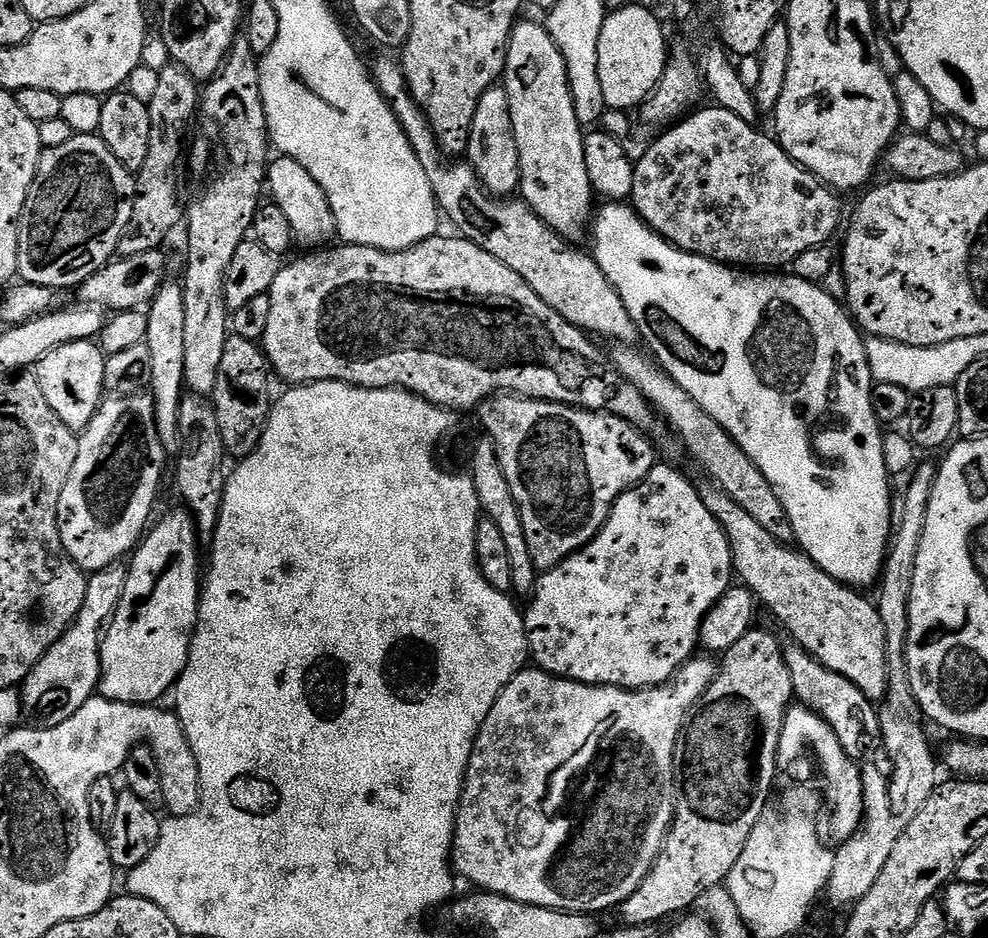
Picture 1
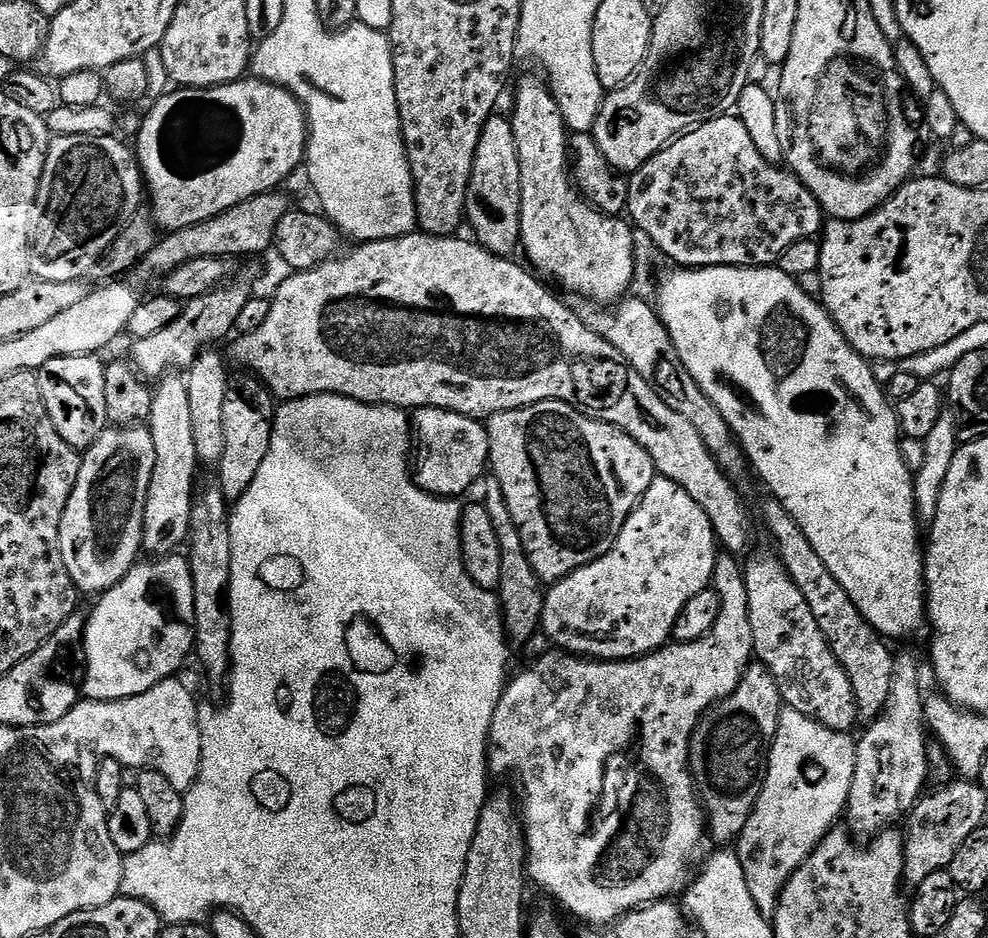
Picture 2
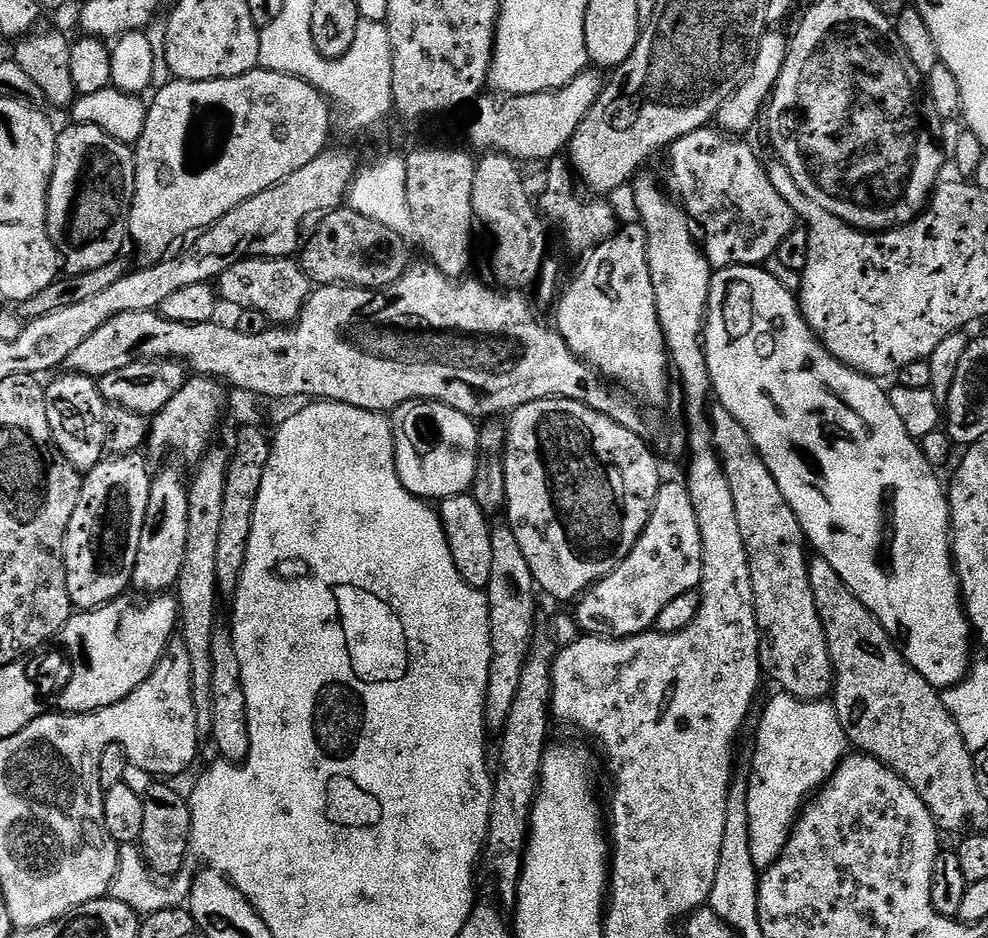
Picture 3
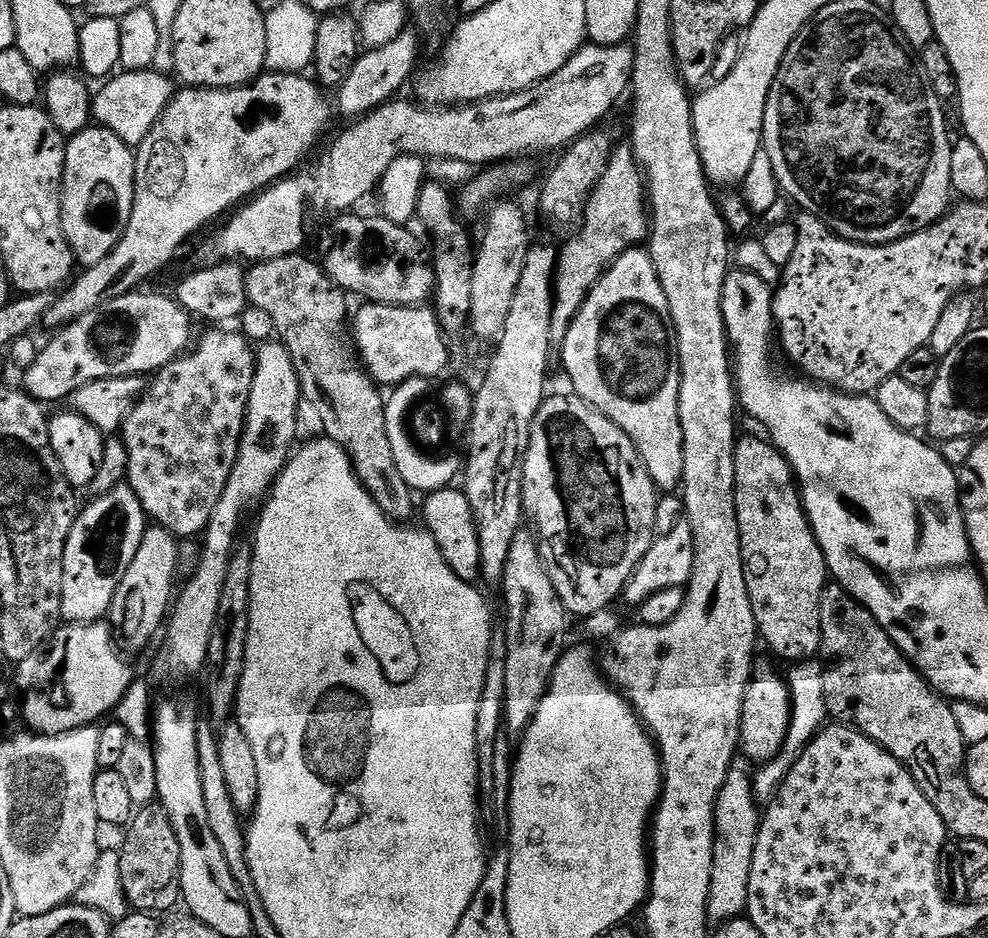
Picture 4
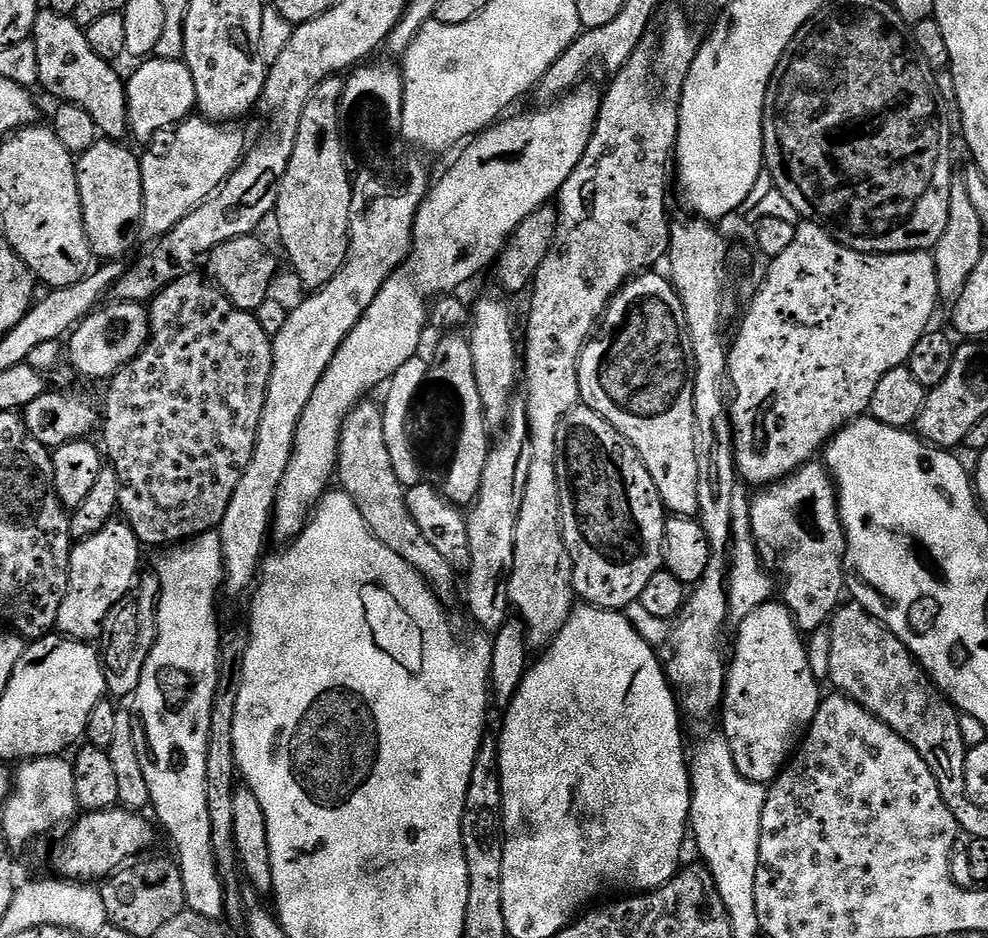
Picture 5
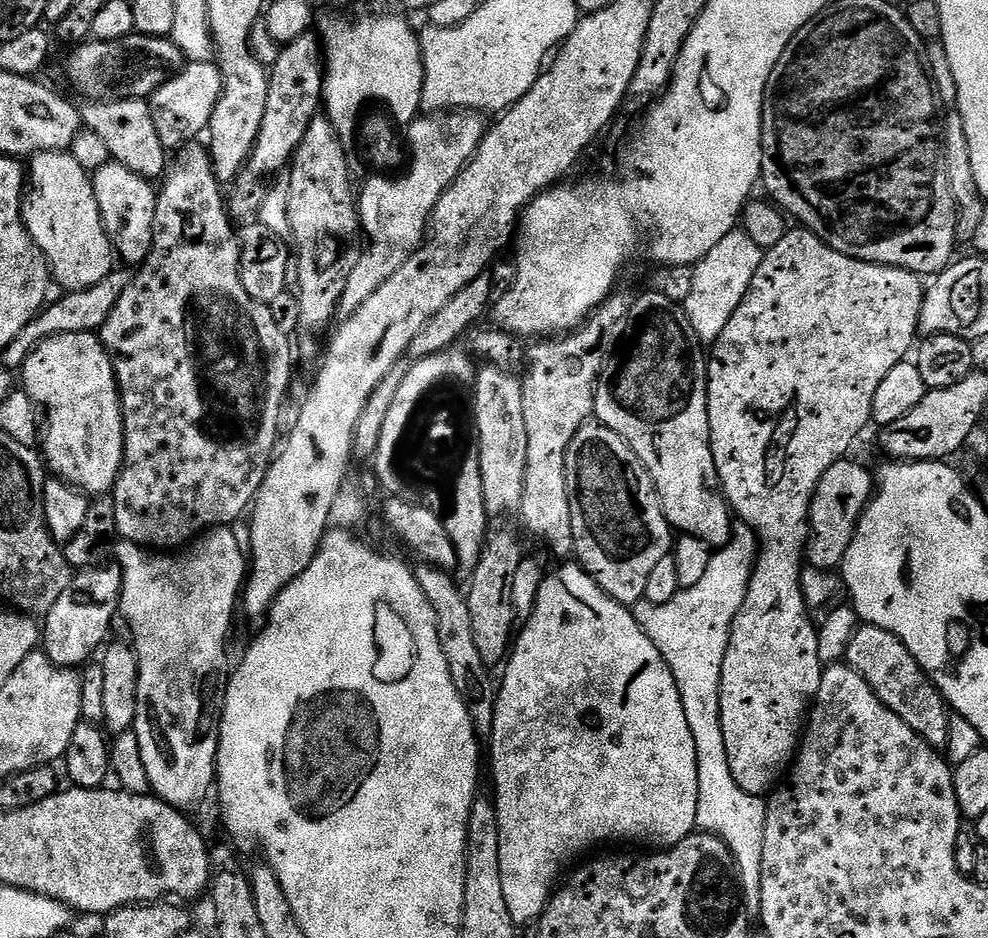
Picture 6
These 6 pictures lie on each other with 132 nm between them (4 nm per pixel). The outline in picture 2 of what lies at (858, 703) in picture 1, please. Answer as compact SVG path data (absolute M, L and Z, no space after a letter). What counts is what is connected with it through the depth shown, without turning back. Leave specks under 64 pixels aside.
M760 552L749 564L743 565L746 598L750 598L750 630L755 659L765 664L770 674L774 674L780 687L780 699L787 707L822 722L822 726L830 730L851 733L852 727L858 724L860 714L856 705L854 686L846 670L838 662L834 650L830 650L822 630L818 630L818 622L814 622L814 610L810 610L810 602L806 602L806 598L802 598L802 590L794 586L779 555L769 552Z

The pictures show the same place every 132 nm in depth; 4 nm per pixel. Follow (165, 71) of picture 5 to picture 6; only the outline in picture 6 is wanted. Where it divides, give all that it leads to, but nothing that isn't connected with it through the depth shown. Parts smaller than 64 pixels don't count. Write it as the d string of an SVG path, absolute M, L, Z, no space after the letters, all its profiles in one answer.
M215 63L193 64L181 67L180 71L169 76L168 81L157 92L152 93L152 117L158 130L158 138L166 150L176 150L195 141L196 136L207 129L214 106L220 97L222 81L220 69Z

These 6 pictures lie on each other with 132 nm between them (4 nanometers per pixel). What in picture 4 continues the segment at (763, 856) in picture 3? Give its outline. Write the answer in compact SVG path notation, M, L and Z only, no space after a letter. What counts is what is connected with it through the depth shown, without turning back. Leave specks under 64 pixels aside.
M819 659L801 660L793 663L789 672L786 672L788 689L792 695L792 717L790 718L790 730L786 734L784 748L773 760L761 764L754 772L754 787L756 799L767 802L775 796L780 784L786 778L788 771L794 766L799 752L806 747L811 740L820 733L826 721L829 719L826 706L826 686L824 685L825 665Z

